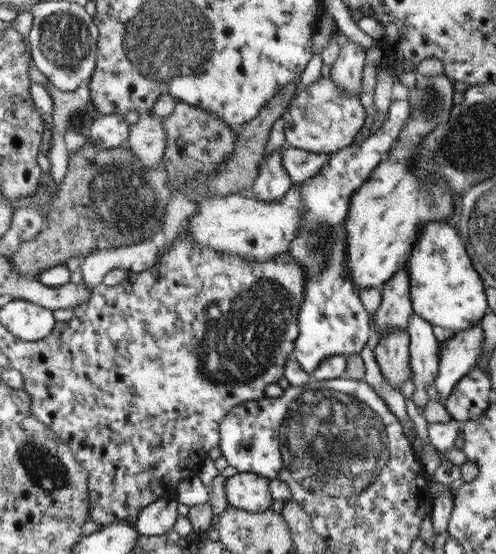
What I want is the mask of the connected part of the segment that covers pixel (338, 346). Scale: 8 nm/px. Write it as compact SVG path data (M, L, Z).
M393 100L390 104L388 120L384 122L380 132L372 134L368 140L364 140L360 145L352 143L346 149L336 151L331 159L323 166L312 178L303 183L301 193L303 194L303 203L305 212L301 216L301 226L288 248L288 256L294 262L301 264L307 270L305 276L305 300L301 304L299 313L299 337L295 340L295 352L293 358L300 363L302 370L310 376L319 368L323 359L332 355L360 354L364 346L372 338L371 322L369 314L362 304L362 301L354 294L354 285L351 281L351 274L347 269L346 258L348 258L347 248L347 230L345 230L344 221L350 209L350 200L352 193L364 184L364 181L370 178L371 172L383 161L389 158L389 152L397 142L398 134L403 132L410 115L412 115L412 106L407 100Z

